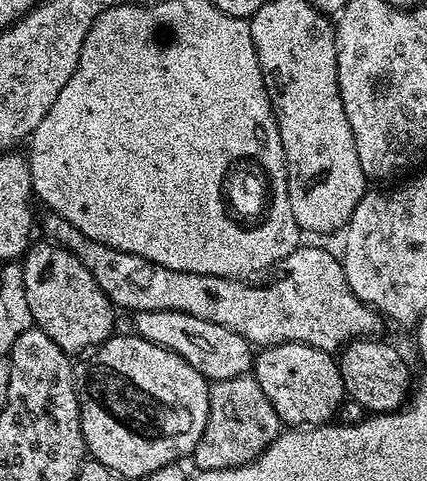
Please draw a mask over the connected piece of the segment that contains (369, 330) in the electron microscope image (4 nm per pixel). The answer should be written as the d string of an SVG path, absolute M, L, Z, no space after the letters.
M53 211L45 221L45 233L50 242L56 243L61 248L71 251L91 271L91 279L99 283L109 300L118 310L130 309L130 314L150 313L151 311L179 311L187 315L195 315L195 319L207 319L207 323L219 323L219 327L227 327L227 331L235 331L253 347L266 345L282 345L283 343L307 343L311 347L319 347L323 351L336 354L345 348L351 341L369 339L374 336L379 322L377 310L363 302L351 291L347 283L344 264L337 261L325 249L316 249L315 246L306 244L291 255L273 266L271 272L264 278L262 285L252 285L249 279L235 277L216 277L215 275L195 275L183 271L171 271L162 265L151 263L139 255L131 255L119 251L115 247L107 247L98 241L92 241L85 234L84 228L72 225L68 216Z

